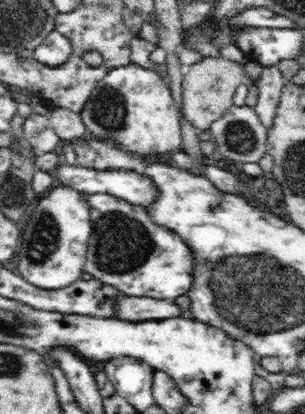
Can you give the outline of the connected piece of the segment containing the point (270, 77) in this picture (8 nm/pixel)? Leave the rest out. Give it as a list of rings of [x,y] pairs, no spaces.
[[[278,65],[265,66],[262,69],[259,79],[256,80],[258,88],[258,98],[256,107],[253,108],[255,114],[259,116],[264,127],[270,128],[278,104],[280,104],[281,90],[287,82],[282,77],[282,71]]]

